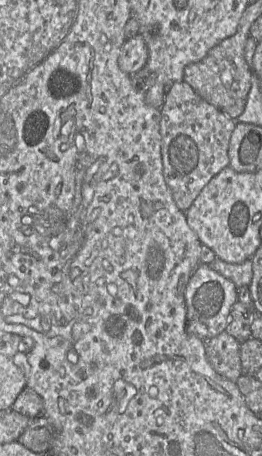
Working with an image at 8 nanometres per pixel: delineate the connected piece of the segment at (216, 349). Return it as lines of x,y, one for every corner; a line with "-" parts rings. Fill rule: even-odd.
226,330
205,343
207,359
222,377
236,382
242,375
240,342

